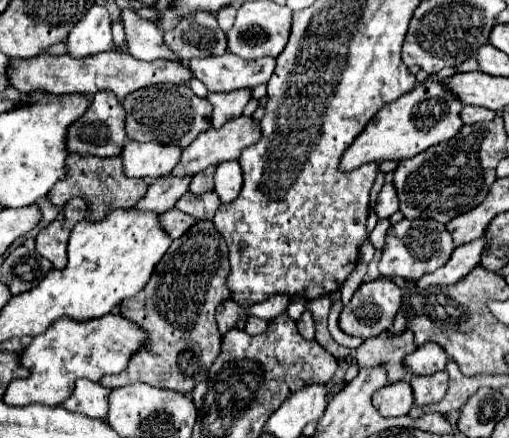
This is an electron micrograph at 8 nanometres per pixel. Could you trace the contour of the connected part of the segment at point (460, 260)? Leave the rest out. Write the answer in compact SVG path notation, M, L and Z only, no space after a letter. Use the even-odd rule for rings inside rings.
M480 237L480 239L474 239L462 247L456 247L446 265L442 265L438 271L428 273L422 279L418 279L418 289L426 289L430 285L458 283L464 275L468 275L480 263L484 245L486 245L486 239Z

